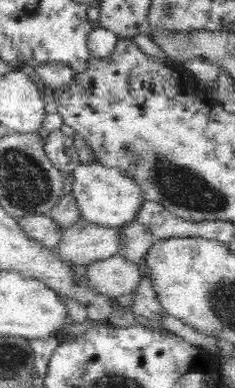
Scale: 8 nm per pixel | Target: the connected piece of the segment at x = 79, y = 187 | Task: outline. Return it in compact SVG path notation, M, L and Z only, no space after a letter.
M95 162L81 164L71 172L74 176L72 193L80 204L81 217L109 228L120 228L136 222L146 195L140 183L126 170L108 167Z

